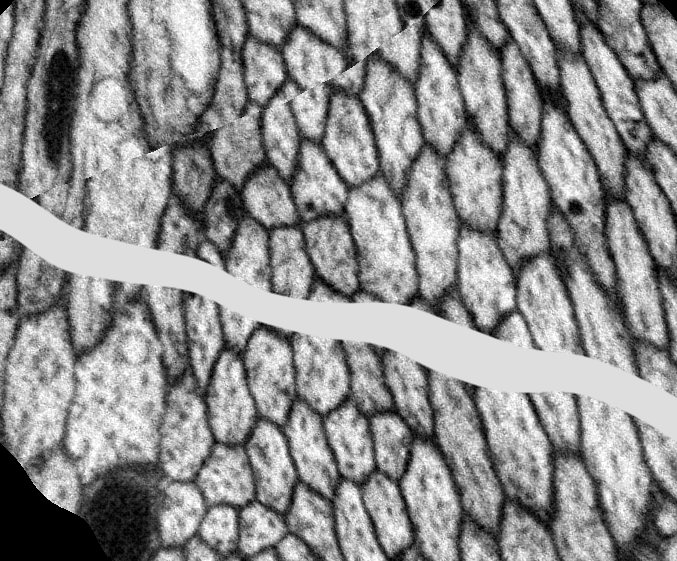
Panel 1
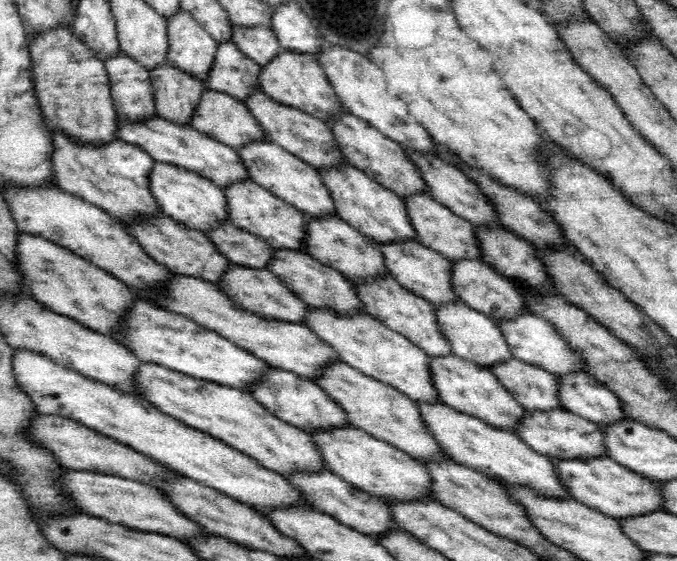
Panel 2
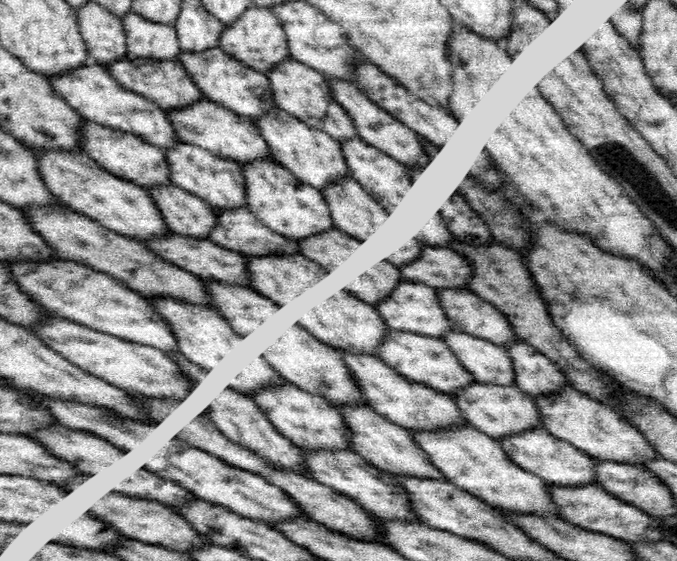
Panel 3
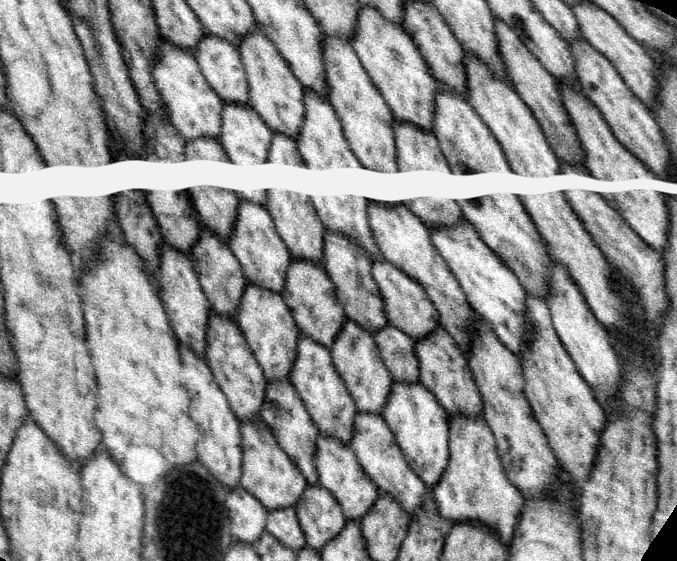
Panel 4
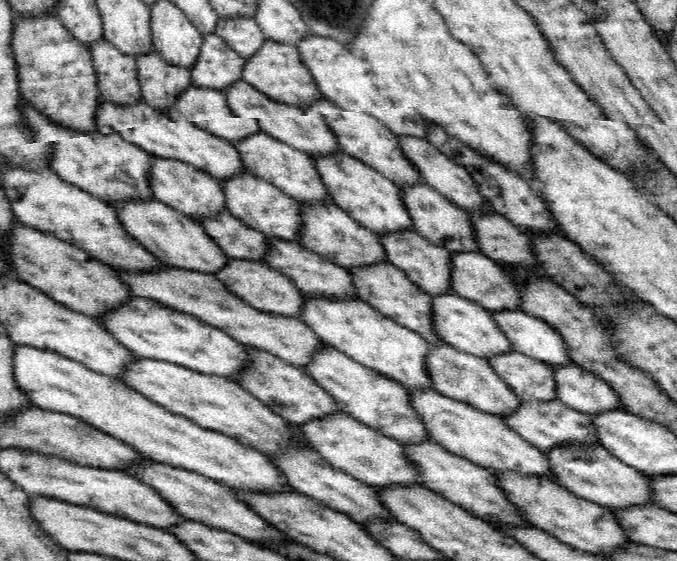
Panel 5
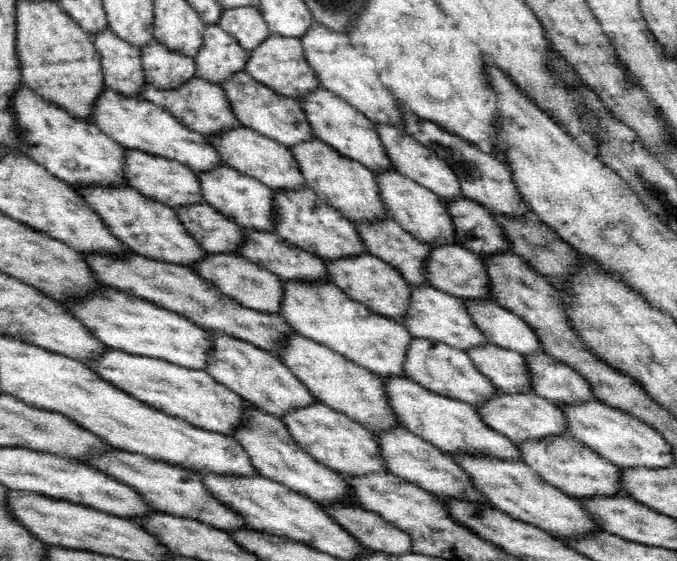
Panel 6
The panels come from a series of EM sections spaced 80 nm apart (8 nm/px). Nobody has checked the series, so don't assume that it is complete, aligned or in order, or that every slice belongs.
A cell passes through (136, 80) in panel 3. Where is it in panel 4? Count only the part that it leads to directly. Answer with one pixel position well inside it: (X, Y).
(338, 471)

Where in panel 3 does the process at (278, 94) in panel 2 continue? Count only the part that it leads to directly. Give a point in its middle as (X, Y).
(258, 40)

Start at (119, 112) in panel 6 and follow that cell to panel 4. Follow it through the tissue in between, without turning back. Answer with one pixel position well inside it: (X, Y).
(381, 457)

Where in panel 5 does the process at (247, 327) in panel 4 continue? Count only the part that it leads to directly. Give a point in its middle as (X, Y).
(367, 198)

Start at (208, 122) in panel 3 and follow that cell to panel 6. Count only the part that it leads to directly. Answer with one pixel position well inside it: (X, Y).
(242, 149)

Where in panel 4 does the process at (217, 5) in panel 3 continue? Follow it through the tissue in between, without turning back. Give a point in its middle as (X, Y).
(283, 523)

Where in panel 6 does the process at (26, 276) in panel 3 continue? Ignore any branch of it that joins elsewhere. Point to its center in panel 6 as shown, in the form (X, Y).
(121, 322)

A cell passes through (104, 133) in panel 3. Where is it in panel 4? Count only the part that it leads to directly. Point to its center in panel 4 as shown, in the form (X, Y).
(422, 426)

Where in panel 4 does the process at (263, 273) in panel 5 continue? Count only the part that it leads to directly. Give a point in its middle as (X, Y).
(408, 308)

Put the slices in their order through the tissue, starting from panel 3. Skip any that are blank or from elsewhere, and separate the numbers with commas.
3, 1, 6, 5, 2, 4

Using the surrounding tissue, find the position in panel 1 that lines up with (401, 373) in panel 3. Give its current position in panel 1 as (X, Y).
(378, 165)

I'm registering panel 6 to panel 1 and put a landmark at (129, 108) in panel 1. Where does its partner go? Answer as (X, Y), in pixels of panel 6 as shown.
(597, 240)

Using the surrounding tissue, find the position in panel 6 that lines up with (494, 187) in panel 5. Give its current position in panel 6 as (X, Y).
(485, 187)

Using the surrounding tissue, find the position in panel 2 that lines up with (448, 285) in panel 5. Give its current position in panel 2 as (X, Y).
(439, 285)

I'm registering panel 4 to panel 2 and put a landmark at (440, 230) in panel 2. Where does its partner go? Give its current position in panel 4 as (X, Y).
(226, 291)

